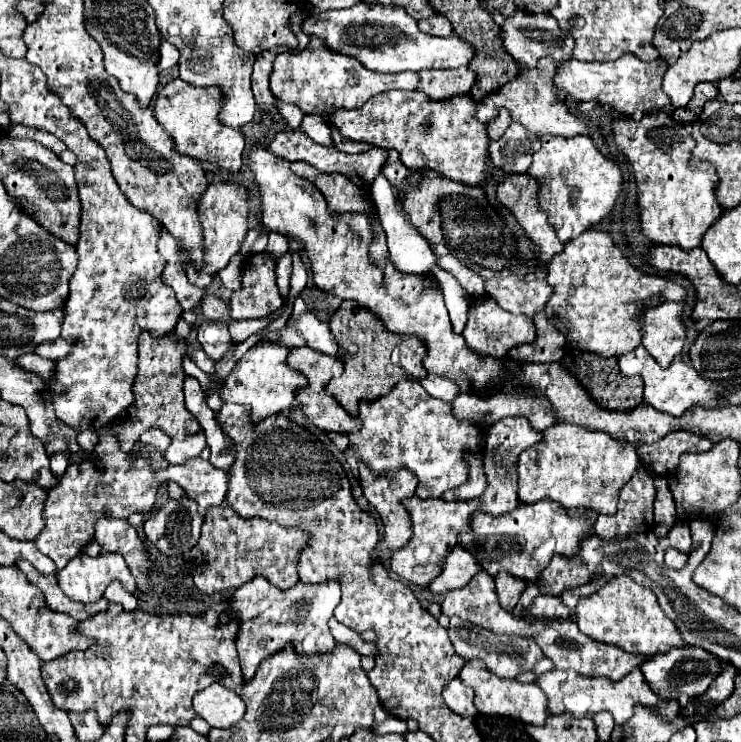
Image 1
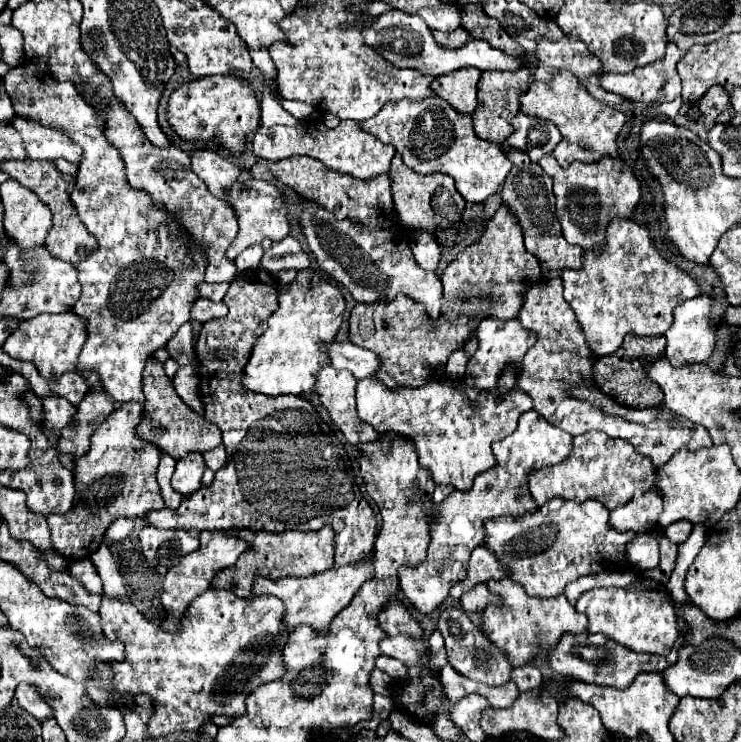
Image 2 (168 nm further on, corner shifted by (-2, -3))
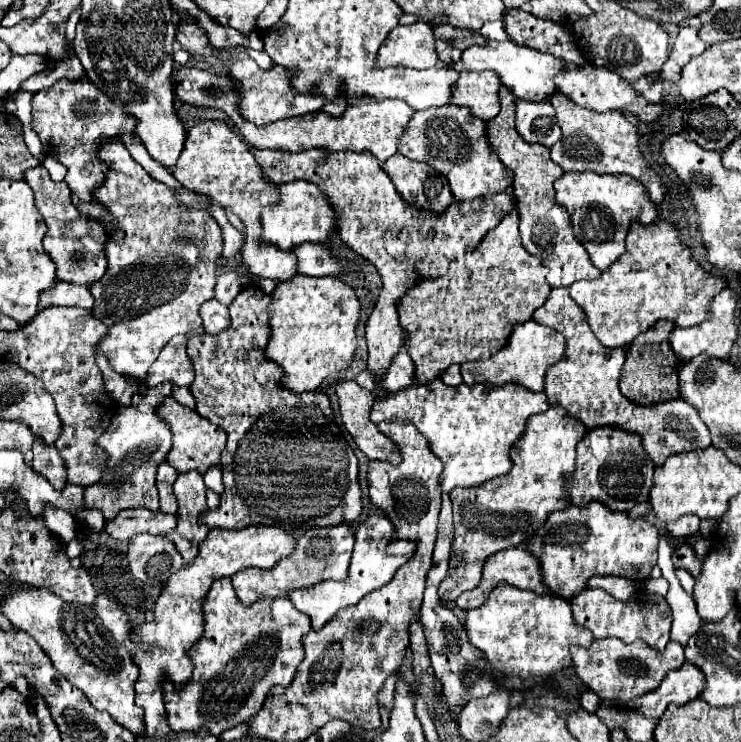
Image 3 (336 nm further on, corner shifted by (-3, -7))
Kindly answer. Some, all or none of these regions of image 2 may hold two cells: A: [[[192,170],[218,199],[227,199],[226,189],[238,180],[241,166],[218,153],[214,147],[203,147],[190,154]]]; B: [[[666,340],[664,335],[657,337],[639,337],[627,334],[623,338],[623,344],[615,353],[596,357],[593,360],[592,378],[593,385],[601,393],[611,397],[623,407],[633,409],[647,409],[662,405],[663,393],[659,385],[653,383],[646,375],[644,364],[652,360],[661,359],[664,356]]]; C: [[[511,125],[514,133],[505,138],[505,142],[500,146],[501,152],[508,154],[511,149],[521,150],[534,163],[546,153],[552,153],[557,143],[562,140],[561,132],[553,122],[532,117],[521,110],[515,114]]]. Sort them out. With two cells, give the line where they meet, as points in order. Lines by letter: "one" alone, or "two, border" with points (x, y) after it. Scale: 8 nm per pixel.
A: one
B: one
C: one

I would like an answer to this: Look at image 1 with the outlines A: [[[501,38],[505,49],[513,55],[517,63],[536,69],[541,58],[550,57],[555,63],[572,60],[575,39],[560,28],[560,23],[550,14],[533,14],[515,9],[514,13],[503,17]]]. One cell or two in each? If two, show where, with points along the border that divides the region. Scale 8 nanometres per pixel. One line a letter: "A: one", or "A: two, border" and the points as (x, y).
A: one

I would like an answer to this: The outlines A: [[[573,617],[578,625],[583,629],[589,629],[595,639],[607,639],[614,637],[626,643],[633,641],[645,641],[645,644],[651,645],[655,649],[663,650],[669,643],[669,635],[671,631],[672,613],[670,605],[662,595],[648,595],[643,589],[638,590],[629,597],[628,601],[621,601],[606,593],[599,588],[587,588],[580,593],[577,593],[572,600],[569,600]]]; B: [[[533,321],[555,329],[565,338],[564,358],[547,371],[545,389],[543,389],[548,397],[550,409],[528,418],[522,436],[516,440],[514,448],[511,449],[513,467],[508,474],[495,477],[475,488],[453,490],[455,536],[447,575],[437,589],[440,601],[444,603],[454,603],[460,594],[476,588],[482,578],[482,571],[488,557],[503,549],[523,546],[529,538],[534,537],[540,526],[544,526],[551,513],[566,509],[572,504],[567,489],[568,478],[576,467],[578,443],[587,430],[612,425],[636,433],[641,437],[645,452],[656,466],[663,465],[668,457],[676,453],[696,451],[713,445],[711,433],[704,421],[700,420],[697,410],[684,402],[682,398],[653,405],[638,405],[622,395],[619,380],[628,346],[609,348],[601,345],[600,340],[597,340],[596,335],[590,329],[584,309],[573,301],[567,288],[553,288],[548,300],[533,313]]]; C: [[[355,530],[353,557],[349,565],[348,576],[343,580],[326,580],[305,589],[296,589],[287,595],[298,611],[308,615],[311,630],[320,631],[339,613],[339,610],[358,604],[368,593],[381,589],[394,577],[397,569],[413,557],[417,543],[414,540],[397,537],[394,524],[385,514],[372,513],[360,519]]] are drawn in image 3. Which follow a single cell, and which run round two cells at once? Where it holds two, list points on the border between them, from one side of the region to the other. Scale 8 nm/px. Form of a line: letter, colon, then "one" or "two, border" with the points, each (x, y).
A: one
B: two, border (550, 406), (558, 405), (562, 407), (571, 416), (578, 419), (587, 429)
C: one

